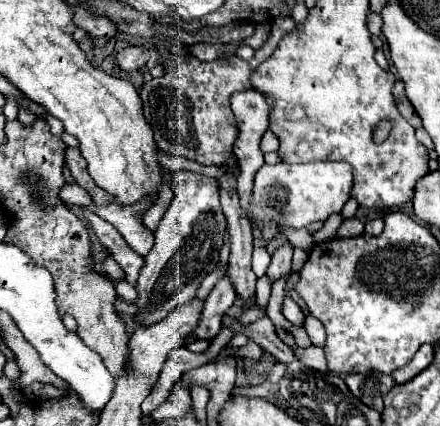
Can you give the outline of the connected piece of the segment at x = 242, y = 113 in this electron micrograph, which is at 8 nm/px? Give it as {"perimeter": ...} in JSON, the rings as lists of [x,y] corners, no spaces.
{"perimeter":[[[245,90],[245,92],[237,92],[231,96],[231,110],[235,114],[235,120],[239,120],[239,138],[233,146],[233,154],[239,160],[239,178],[237,178],[237,192],[241,198],[241,206],[247,210],[249,202],[251,202],[251,190],[253,190],[253,176],[255,172],[263,166],[263,152],[259,150],[259,142],[263,132],[269,126],[269,106],[265,102],[265,96],[259,94],[257,90]]]}

